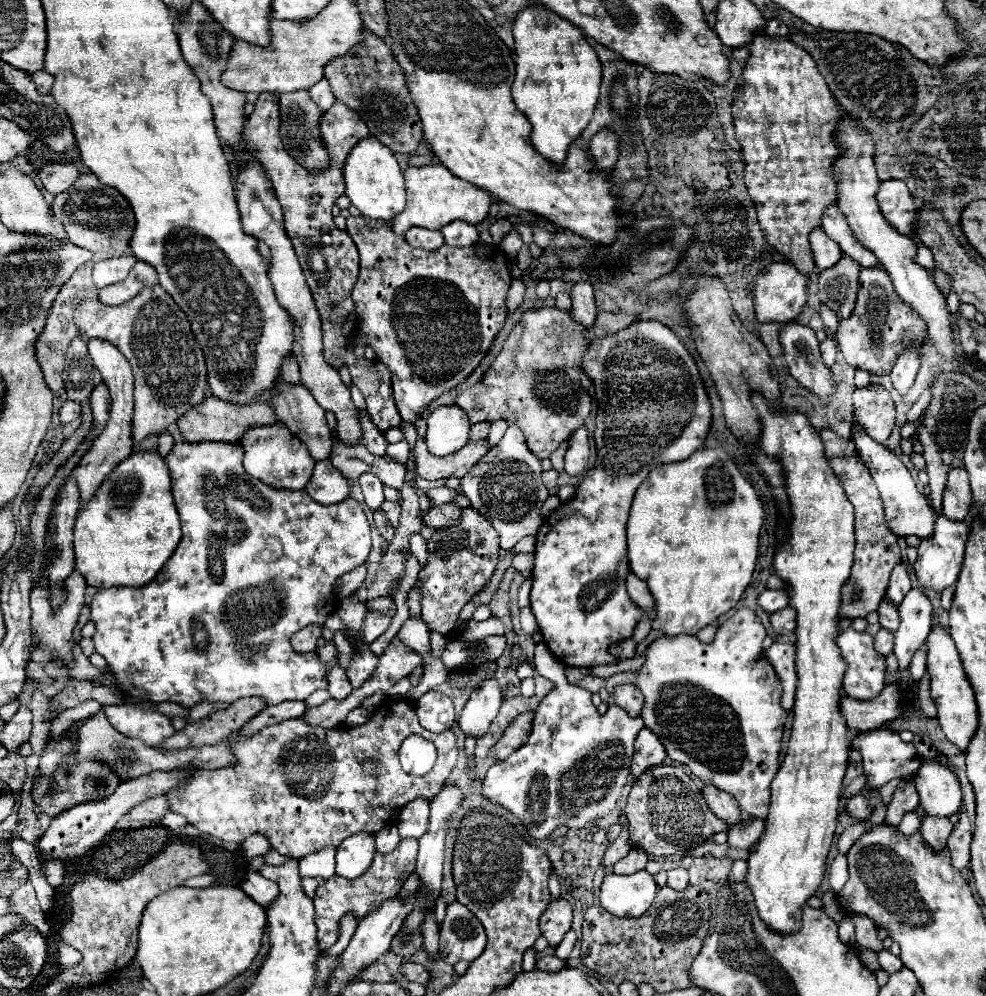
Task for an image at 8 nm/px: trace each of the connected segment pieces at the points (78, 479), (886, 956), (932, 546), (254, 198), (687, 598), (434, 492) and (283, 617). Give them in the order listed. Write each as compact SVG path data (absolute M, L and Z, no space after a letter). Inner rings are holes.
M90 338L88 340L88 350L92 356L94 366L100 370L102 380L108 384L110 394L112 394L112 410L110 410L110 420L106 424L106 428L102 430L102 434L94 440L92 448L82 456L82 460L76 464L76 468L72 470L72 478L78 484L80 490L80 508L86 506L86 502L90 502L96 496L96 490L100 488L100 484L106 480L106 476L132 452L132 438L130 438L130 418L132 418L132 390L134 390L134 376L130 370L128 360L124 358L124 354L108 340L102 338Z
M880 950L880 952L878 952L878 962L880 962L882 970L886 970L888 974L892 974L892 972L896 972L896 970L902 968L900 958L894 956L894 954L890 954L888 950Z
M944 516L936 518L934 524L934 534L928 538L922 538L918 546L918 560L914 562L914 572L920 584L928 590L942 592L944 588L954 586L954 582L960 576L962 562L964 562L964 546L968 540L968 526L966 522L950 522Z
M258 164L246 166L238 178L236 178L236 202L240 210L242 228L246 234L252 234L258 240L264 240L272 252L270 256L270 282L276 290L276 298L280 306L294 318L294 356L300 366L300 382L308 386L312 396L318 400L318 404L324 410L330 410L336 414L338 426L336 434L344 442L358 442L360 440L360 426L358 426L358 412L350 398L348 386L342 382L338 370L324 362L322 358L322 320L318 314L318 308L314 304L312 292L304 280L302 268L296 260L294 248L290 244L290 238L284 232L284 216L282 208L274 196L270 180L264 176L262 168Z
M702 448L682 462L654 468L638 488L628 518L630 570L648 584L654 596L654 630L670 636L696 634L734 608L752 580L762 522L762 502L724 450Z
M438 487L430 489L426 492L426 496L434 505L441 505L446 502L452 501L461 492L458 490L449 489L447 487Z
M176 442L172 452L166 456L170 476L172 476L172 492L174 492L174 502L182 520L182 540L170 560L164 564L162 572L146 586L142 588L130 588L130 586L114 586L106 590L98 590L92 604L90 604L90 618L96 624L96 632L92 636L96 644L96 652L102 654L108 662L108 668L114 672L114 676L120 680L122 690L128 696L136 696L142 700L152 700L152 702L178 702L184 708L194 706L196 702L208 700L208 702L234 702L238 698L246 696L264 696L268 704L280 704L284 700L306 700L312 692L320 688L328 688L326 682L326 662L318 658L316 652L296 652L290 646L290 636L298 632L300 628L308 624L324 624L326 616L336 610L336 596L332 592L332 586L338 576L354 570L356 566L364 564L370 552L370 524L364 516L362 506L346 498L344 502L322 506L314 502L306 490L282 490L282 488L272 488L260 480L254 480L246 474L242 466L244 450L240 444L226 444L226 442L200 442L200 444L190 444L190 442ZM218 520L234 520L238 522L238 532L228 530L226 524L220 526Z

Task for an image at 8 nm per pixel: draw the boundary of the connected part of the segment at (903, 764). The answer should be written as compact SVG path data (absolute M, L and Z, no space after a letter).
M890 728L858 732L852 738L852 748L862 754L862 770L866 776L866 786L874 788L874 790L882 788L892 778L914 778L914 774L918 772L918 766L920 766L920 756L916 754L914 746L902 742L900 736Z

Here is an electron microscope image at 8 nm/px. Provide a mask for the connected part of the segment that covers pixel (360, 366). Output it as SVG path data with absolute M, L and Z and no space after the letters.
M360 360L350 364L352 382L360 388L366 400L366 408L374 424L384 432L402 422L398 408L392 398L392 380L390 372L382 362Z

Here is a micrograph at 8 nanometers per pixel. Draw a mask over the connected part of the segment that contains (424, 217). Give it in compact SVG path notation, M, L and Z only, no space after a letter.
M430 164L422 168L406 168L406 208L392 220L392 232L404 234L412 226L422 226L428 230L440 230L452 220L464 220L468 224L480 224L490 210L490 194L474 184L450 174L442 164Z

